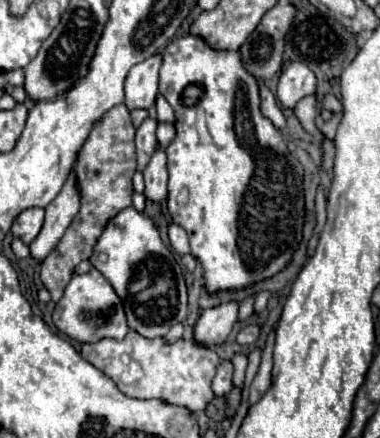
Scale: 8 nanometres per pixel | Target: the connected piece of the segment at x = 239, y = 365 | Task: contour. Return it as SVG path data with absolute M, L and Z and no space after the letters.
M235 354L232 359L232 364L234 368L233 384L236 385L236 387L242 388L248 366L248 357L244 354Z

